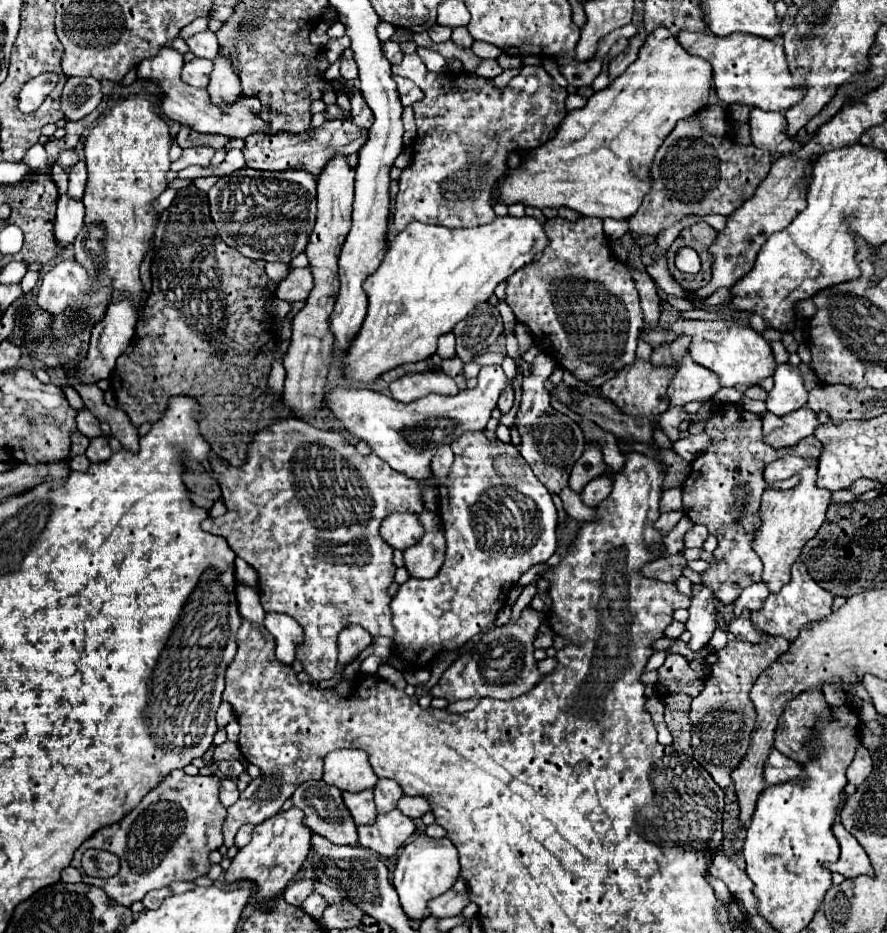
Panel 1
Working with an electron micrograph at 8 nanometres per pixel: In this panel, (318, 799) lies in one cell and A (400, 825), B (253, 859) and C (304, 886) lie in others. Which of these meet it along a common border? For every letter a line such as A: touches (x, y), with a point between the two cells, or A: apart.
A: touches (357, 834)
B: touches (304, 818)
C: apart

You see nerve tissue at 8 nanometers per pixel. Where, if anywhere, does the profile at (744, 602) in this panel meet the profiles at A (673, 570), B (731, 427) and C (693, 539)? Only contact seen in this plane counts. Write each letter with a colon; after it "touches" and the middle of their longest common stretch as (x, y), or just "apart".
A: apart
B: touches (745, 588)
C: apart

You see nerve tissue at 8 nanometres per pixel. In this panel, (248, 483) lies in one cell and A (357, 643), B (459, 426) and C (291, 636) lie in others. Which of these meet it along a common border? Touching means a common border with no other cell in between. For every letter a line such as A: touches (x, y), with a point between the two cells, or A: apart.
A: touches (348, 627)
B: touches (395, 469)
C: touches (297, 622)

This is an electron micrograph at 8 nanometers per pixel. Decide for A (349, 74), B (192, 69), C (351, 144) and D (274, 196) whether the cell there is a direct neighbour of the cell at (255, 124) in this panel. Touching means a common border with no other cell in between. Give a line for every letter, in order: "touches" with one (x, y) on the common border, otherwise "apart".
A: apart
B: touches (187, 82)
C: touches (254, 134)
D: apart

